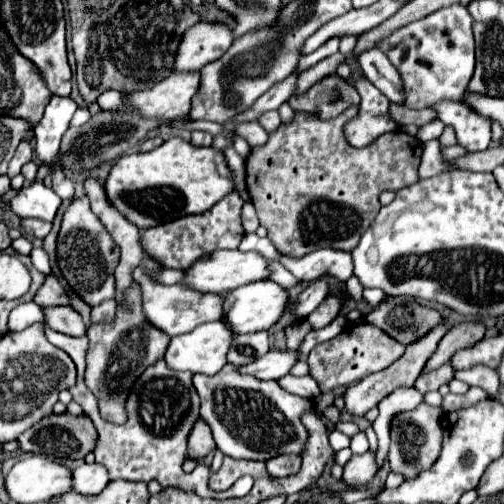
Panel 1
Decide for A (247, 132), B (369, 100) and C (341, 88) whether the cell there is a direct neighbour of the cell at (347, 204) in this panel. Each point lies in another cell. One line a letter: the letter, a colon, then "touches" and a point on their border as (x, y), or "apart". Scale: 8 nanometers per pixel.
A: touches (262, 144)
B: touches (369, 143)
C: touches (326, 119)

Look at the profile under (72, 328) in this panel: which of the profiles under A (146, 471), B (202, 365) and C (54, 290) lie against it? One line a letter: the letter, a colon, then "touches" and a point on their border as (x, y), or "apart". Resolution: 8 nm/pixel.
A: touches (62, 333)
B: apart
C: touches (54, 305)

